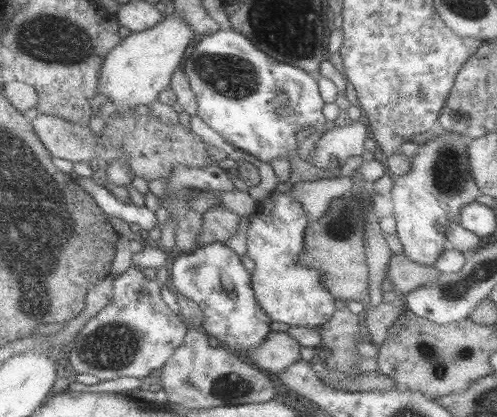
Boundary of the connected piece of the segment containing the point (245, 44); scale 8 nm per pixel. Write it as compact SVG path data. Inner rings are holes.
M231 28L202 36L183 68L199 96L199 116L228 143L269 164L280 159L290 162L291 152L297 149L301 151L298 159L311 165L315 162L312 154L317 143L329 132L325 115L328 103L320 88L320 76L269 56L249 36ZM305 128L314 131L301 142L297 132Z

